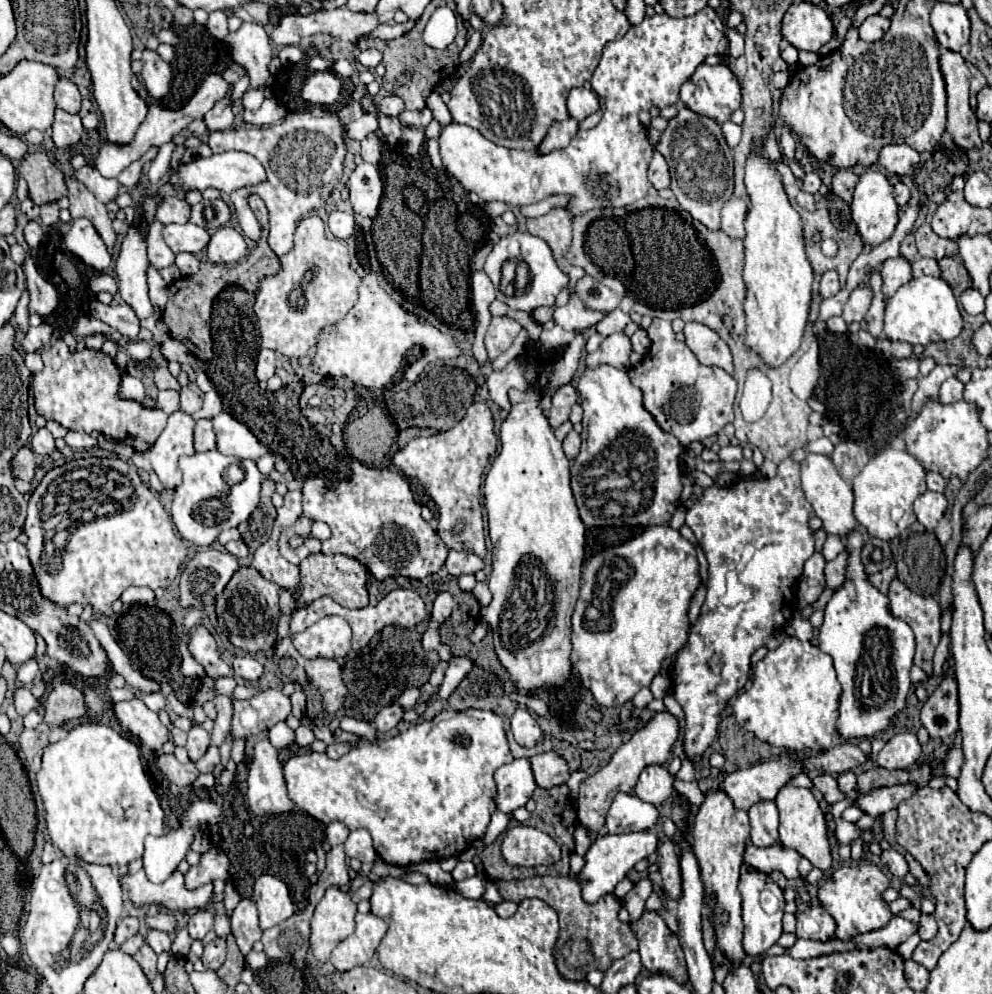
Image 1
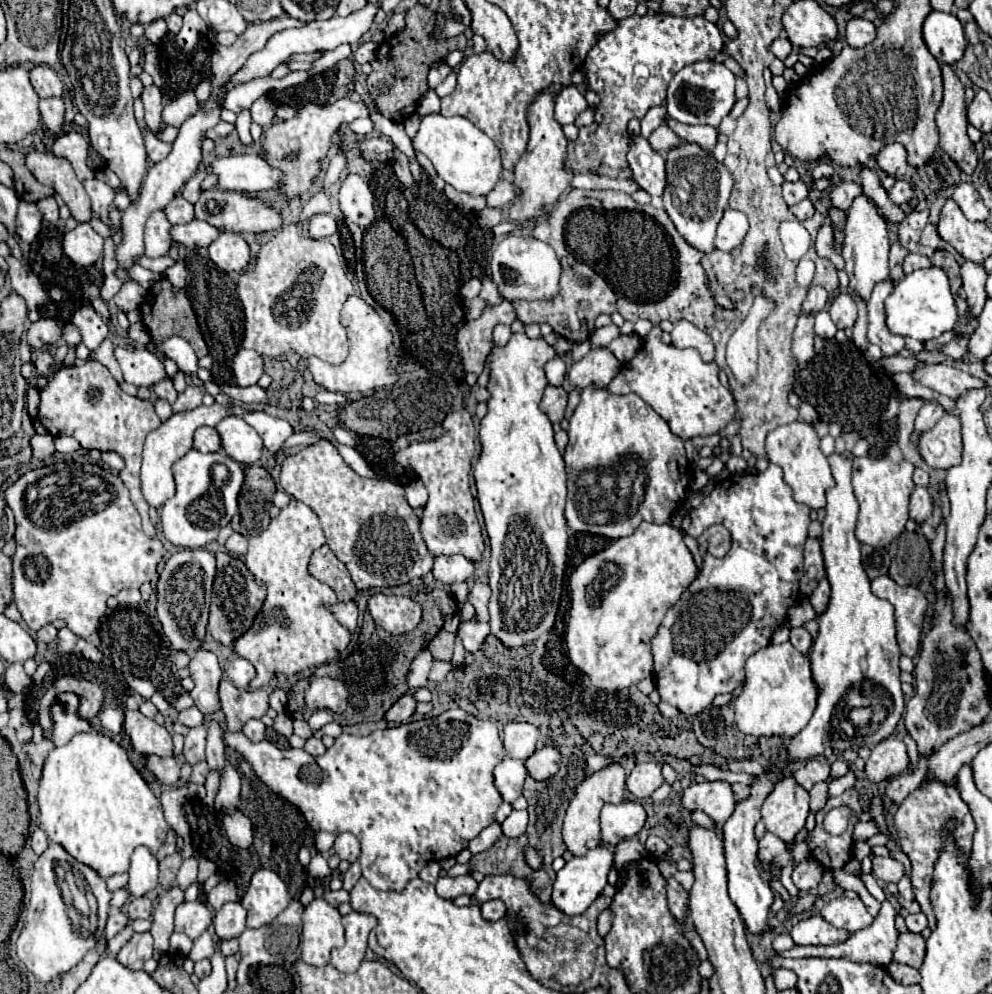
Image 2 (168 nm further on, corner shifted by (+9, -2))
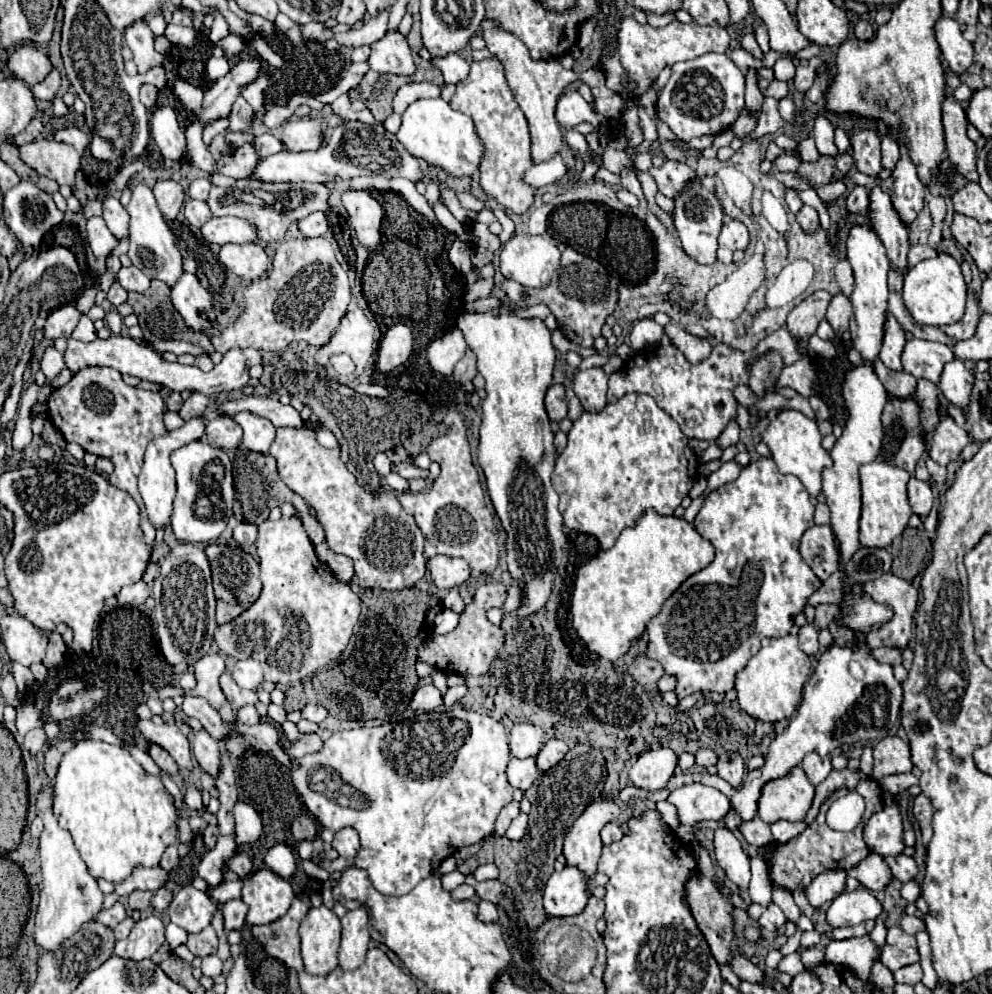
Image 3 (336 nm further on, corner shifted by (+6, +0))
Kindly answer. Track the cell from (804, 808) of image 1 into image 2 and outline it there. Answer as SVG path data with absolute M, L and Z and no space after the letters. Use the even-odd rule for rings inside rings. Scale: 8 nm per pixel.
M792 776L782 778L762 804L766 830L786 844L794 842L796 834L804 828L808 812L808 792Z

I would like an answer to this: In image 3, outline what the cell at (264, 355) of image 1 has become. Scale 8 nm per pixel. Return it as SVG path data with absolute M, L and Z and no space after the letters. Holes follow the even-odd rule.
M109 336L107 340L95 338L93 342L81 342L69 338L69 346L65 350L65 368L71 370L73 374L87 368L87 366L109 366L119 370L121 374L131 374L137 376L141 380L149 380L149 382L159 382L163 386L167 386L173 392L181 392L181 390L191 390L191 392L201 392L201 394L219 394L219 392L229 392L229 390L241 390L249 384L249 366L253 364L263 364L261 354L255 348L235 348L229 350L223 360L211 370L211 372L201 372L197 366L183 366L179 362L165 362L159 352L155 352L149 344L133 340L129 336Z

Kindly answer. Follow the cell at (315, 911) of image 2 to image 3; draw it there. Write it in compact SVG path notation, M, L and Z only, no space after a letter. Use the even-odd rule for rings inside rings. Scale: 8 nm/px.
M325 906L311 908L301 922L299 936L301 936L301 956L307 974L325 976L337 968L341 922L333 910Z

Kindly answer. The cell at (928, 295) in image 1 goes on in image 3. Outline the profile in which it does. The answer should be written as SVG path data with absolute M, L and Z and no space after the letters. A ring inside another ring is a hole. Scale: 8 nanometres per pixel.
M937 254L935 258L921 260L905 274L903 298L911 316L921 324L943 326L961 320L967 302L967 284L961 272L961 264L951 254Z

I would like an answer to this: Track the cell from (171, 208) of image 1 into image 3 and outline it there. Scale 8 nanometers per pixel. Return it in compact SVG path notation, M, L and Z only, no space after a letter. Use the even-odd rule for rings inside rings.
M187 200L185 202L185 218L189 220L191 226L201 228L211 216L213 214L211 214L207 202L201 202L201 200Z

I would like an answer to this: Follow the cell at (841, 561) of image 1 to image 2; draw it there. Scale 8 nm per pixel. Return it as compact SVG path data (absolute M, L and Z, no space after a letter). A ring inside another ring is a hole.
M822 578L820 584L816 586L816 590L814 590L812 596L810 596L810 604L814 606L816 614L822 614L822 612L826 610L828 600L830 600L830 584L828 584L826 578Z

